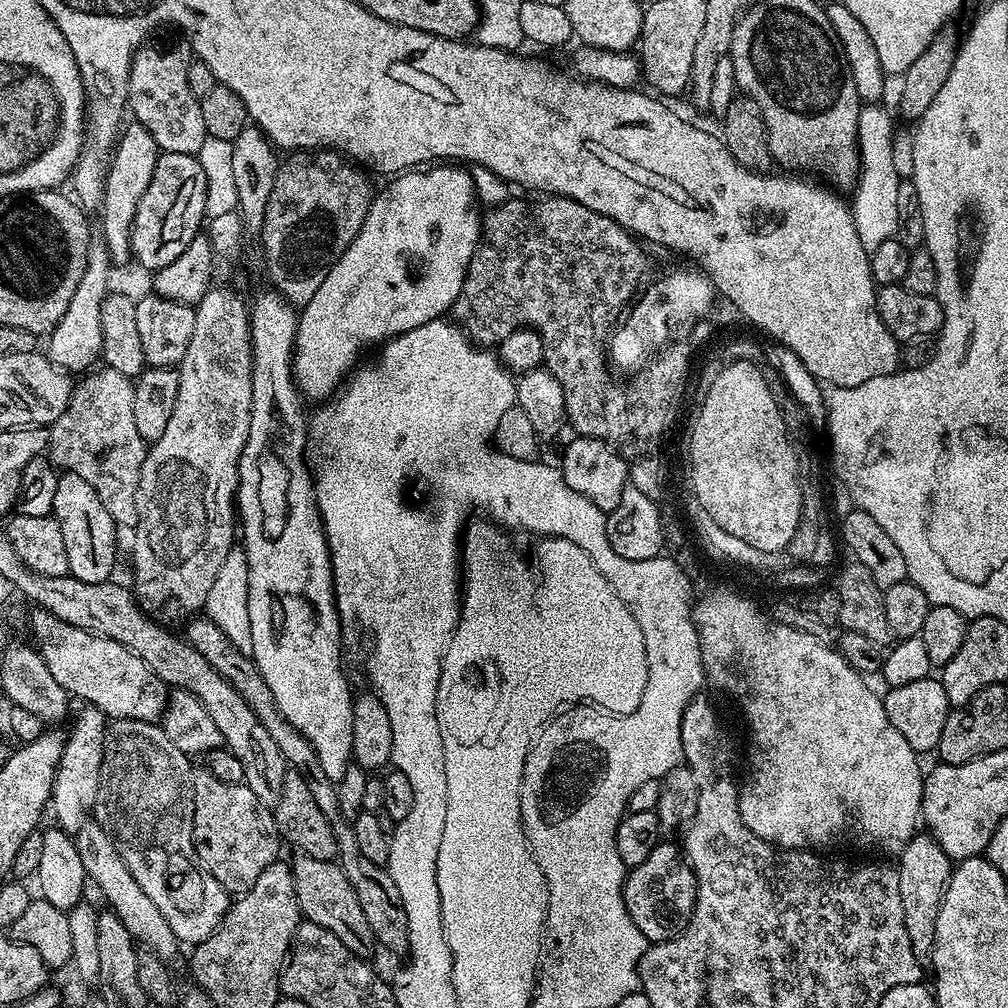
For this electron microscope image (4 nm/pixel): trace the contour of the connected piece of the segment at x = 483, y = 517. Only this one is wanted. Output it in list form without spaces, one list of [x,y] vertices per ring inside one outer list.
[[[468,500],[468,508],[464,508],[464,516],[460,516],[460,524],[456,524],[456,620],[452,620],[454,627],[464,624],[464,608],[468,608],[468,584],[472,584],[472,580],[468,580],[468,532],[472,532],[472,524],[488,524],[488,528],[496,528],[496,532],[500,532],[500,536],[508,540],[508,552],[512,552],[512,556],[516,556],[516,560],[520,560],[520,564],[524,564],[528,572],[536,572],[536,576],[540,576],[540,568],[544,568],[544,564],[540,564],[540,548],[544,548],[544,544],[556,544],[556,540],[564,540],[564,544],[572,544],[572,548],[580,548],[580,552],[588,556],[588,564],[592,564],[592,568],[596,567],[596,572],[600,572],[600,580],[604,580],[604,584],[612,588],[612,596],[616,596],[616,600],[624,604],[624,612],[632,616],[632,624],[640,626],[640,616],[636,616],[636,612],[632,612],[632,604],[628,604],[628,600],[620,596],[620,588],[616,588],[616,580],[608,580],[608,576],[604,576],[604,568],[600,568],[600,564],[595,564],[592,560],[592,552],[588,552],[584,544],[576,544],[576,540],[572,540],[572,536],[564,536],[564,532],[540,532],[540,528],[524,528],[524,524],[508,524],[508,520],[500,520],[496,512],[488,512],[484,504],[476,504],[476,500]]]

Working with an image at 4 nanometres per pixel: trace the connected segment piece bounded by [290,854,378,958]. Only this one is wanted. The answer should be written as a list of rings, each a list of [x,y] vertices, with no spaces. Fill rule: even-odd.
[[[303,854],[293,857],[290,867],[301,917],[309,924],[322,926],[322,930],[330,930],[330,934],[334,934],[338,942],[342,942],[342,946],[346,946],[346,950],[350,950],[355,956],[371,957],[371,952],[378,948],[376,939],[370,930],[370,922],[366,922],[366,914],[362,914],[358,894],[354,894],[354,886],[350,886],[350,878],[346,878],[339,863]]]

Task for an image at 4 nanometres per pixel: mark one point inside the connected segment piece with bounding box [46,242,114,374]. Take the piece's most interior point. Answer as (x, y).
(76, 343)

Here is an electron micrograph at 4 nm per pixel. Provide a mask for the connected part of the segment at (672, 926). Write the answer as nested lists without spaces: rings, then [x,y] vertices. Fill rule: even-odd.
[[[675,843],[657,844],[654,850],[650,850],[650,858],[646,858],[646,862],[631,869],[624,878],[624,901],[626,910],[630,914],[630,922],[634,922],[634,926],[638,926],[638,930],[642,930],[645,938],[653,944],[660,944],[672,936],[677,936],[680,929],[688,925],[688,920],[692,917],[692,911],[696,905],[696,876],[683,851],[672,844]]]

